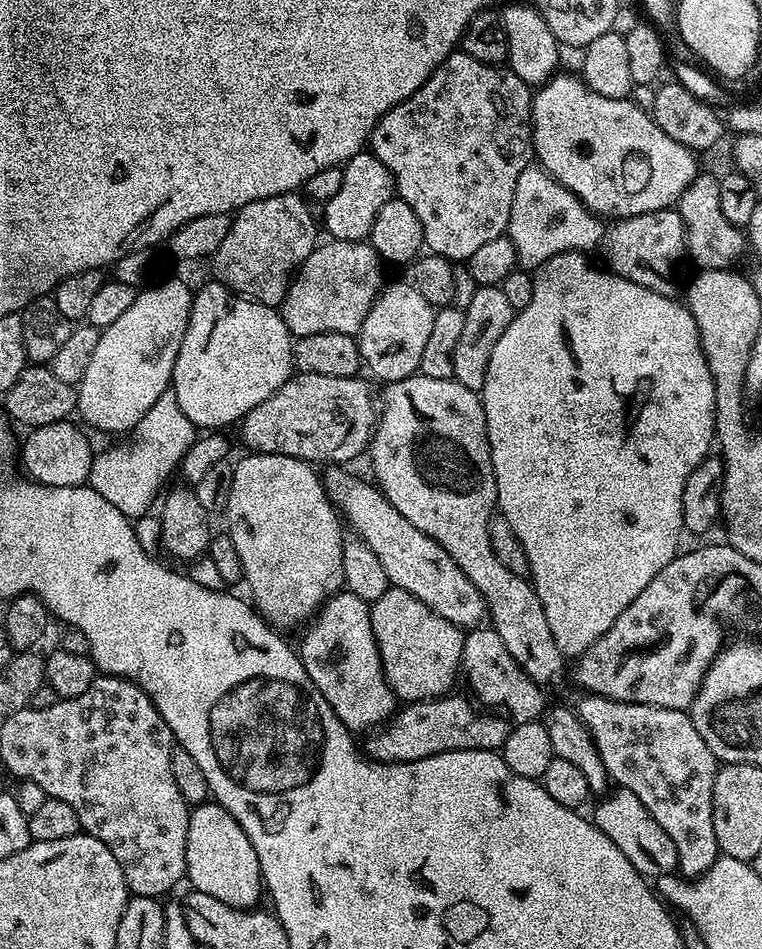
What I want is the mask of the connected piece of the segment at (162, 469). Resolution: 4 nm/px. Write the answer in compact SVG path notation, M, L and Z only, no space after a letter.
M170 386L162 398L158 398L158 402L146 410L146 414L125 439L129 439L125 444L116 444L105 452L97 451L93 455L87 487L106 498L110 506L117 508L126 517L149 515L151 508L148 507L157 503L164 479L171 472L173 475L181 456L197 438L196 425L190 422L190 418L186 418L186 414L182 414L182 406L178 406L178 394L174 394Z

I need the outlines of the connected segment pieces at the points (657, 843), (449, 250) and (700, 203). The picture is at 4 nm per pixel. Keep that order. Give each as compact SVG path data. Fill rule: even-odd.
M617 787L601 800L604 801L597 806L596 813L591 813L591 823L596 825L596 831L601 832L605 840L612 843L613 848L619 850L621 856L628 859L641 877L659 878L677 871L678 850L674 850L674 841L666 830L662 830L662 826L658 826L658 822L654 822L646 806L638 802L637 796L630 794L630 790Z
M453 50L444 61L430 74L430 78L410 98L398 102L388 111L381 120L377 120L370 137L370 150L390 170L390 174L396 183L395 195L418 214L418 222L422 222L422 234L424 235L424 247L433 256L441 256L453 262L468 262L476 250L481 249L486 242L491 242L499 236L505 235L510 222L510 210L514 202L514 186L522 174L524 168L533 163L532 151L532 94L533 89L518 74L514 74L507 66L483 64L478 58L470 58L462 50Z
M697 174L694 182L686 186L680 195L678 211L684 223L684 246L689 261L693 260L697 269L710 270L731 269L746 254L745 229L734 226L734 222L726 219L722 214L722 205L718 202L719 179L714 175Z

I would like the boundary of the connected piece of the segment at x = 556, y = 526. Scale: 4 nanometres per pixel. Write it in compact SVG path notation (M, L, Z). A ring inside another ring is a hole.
M563 252L554 258L550 258L545 264L540 265L544 269L542 274L536 272L533 275L534 295L530 297L530 306L519 309L513 315L510 326L506 326L506 334L498 338L498 343L494 345L494 354L490 354L490 366L486 370L486 382L482 389L482 399L484 402L484 413L486 414L486 426L488 427L488 444L492 447L492 465L494 466L494 478L496 479L496 506L499 515L510 522L514 529L514 534L518 534L518 542L522 542L522 550L526 550L526 558L530 558L530 570L532 575L530 583L536 589L538 598L542 602L542 610L546 614L546 622L550 622L550 634L554 634L554 642L558 642L558 650L562 650L565 658L579 658L583 652L598 638L618 622L618 614L646 590L650 578L662 570L681 551L680 536L684 532L684 519L682 518L682 486L686 486L686 478L710 455L714 448L714 437L716 434L716 406L715 406L715 384L714 378L710 374L710 366L706 362L706 354L702 350L702 342L698 334L698 326L694 322L694 314L690 314L687 303L679 299L663 296L654 290L646 290L646 286L638 286L638 282L630 282L621 276L615 276L613 272L592 268L588 261L589 257L582 252Z

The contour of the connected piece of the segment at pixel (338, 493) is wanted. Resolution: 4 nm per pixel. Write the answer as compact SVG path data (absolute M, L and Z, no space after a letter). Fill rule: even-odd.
M332 466L327 470L329 472L325 471L322 476L324 491L337 513L356 530L355 535L374 550L378 562L382 562L386 570L391 587L414 594L426 602L434 614L446 618L446 622L454 622L461 630L471 630L485 623L486 609L482 594L474 582L462 574L458 562L454 562L454 558L450 558L450 554L446 554L446 550L434 542L434 538L422 534L414 522L406 522L406 518L402 518L402 514L390 506L375 483L367 484L351 476L344 466Z

